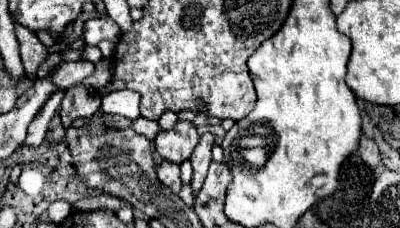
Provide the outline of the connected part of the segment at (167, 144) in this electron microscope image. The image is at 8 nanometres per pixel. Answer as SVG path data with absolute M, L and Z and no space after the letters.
M178 121L172 131L162 131L156 137L154 147L166 161L180 165L182 161L190 159L196 143L198 143L196 127L188 121Z

